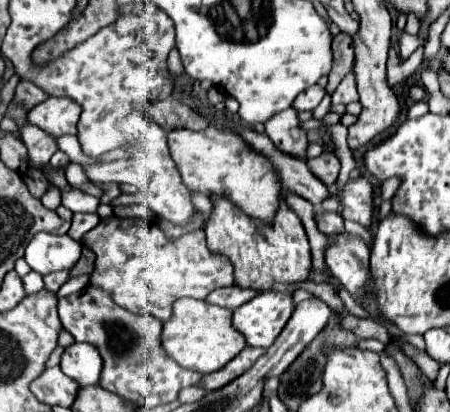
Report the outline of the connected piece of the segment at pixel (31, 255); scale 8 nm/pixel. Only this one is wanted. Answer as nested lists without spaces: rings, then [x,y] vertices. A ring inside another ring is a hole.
[[[38,233],[26,245],[26,263],[32,271],[40,275],[48,275],[54,271],[72,269],[80,259],[82,245],[74,241],[70,235],[52,235]]]

